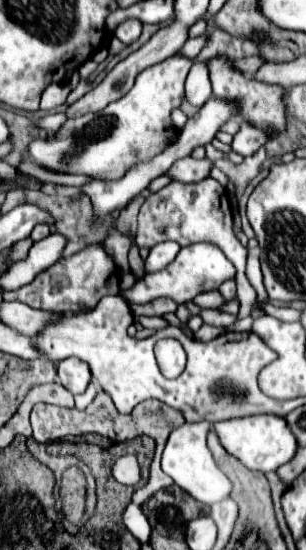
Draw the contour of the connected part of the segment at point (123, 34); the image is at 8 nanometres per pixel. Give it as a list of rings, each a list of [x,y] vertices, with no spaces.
[[[127,18],[125,22],[121,22],[115,30],[115,36],[123,42],[123,44],[131,44],[135,42],[139,36],[141,36],[141,28],[143,28],[143,22],[141,20],[135,20],[135,18]]]

